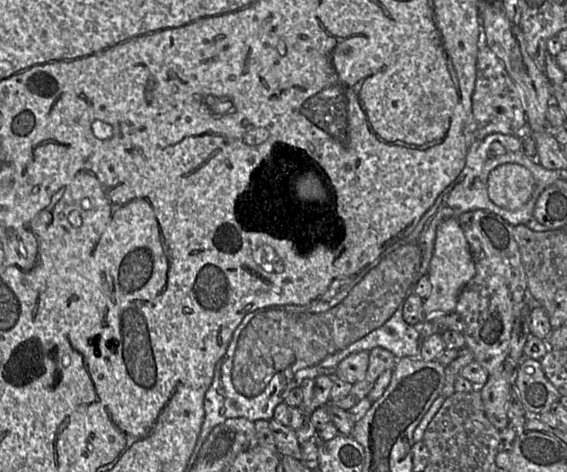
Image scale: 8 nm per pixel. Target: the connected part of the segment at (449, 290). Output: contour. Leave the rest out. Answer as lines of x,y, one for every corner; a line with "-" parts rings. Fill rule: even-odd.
457,219
445,220
437,228
434,251
427,273
432,289
423,301
424,319
436,314
453,312
461,290
474,277
475,272
470,246

